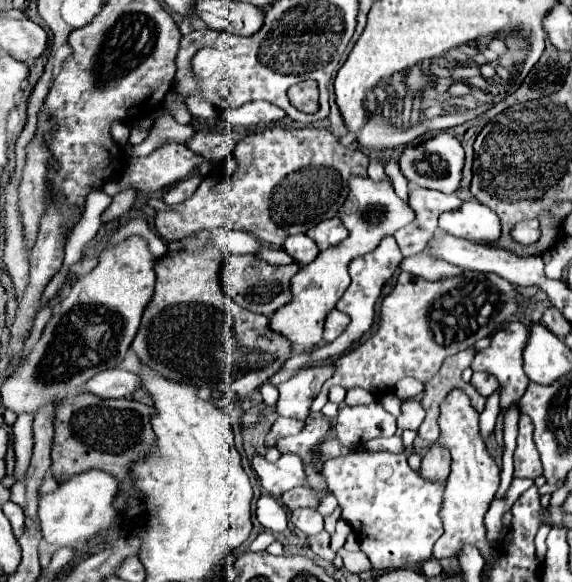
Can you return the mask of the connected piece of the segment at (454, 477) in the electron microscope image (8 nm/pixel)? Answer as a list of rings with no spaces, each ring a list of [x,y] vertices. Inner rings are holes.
[[[454,388],[440,404],[438,444],[442,448],[450,450],[452,472],[448,476],[444,500],[440,506],[444,534],[440,536],[440,540],[434,546],[434,558],[438,558],[438,560],[454,556],[460,550],[460,546],[464,546],[464,544],[478,546],[486,562],[493,562],[498,553],[498,544],[490,543],[486,538],[482,520],[500,486],[500,468],[496,466],[496,462],[492,460],[492,456],[488,454],[488,450],[484,446],[484,440],[482,440],[480,428],[478,428],[478,418],[480,418],[478,410],[474,410],[474,406],[470,404],[470,398],[460,388]]]

